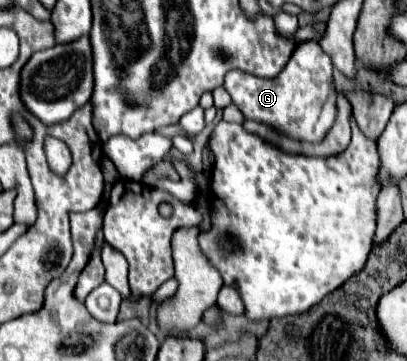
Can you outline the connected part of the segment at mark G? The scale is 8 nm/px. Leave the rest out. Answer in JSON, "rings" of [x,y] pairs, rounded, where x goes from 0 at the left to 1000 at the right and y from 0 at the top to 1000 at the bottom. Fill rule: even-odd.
{"rings":[[[774,111],[735,122],[735,139],[720,144],[705,183],[676,216],[636,216],[612,211],[607,199],[568,194],[558,199],[548,238],[607,332],[622,327],[651,338],[686,366],[744,393],[794,388],[823,338],[828,255],[818,238],[818,183],[808,155]]]}

